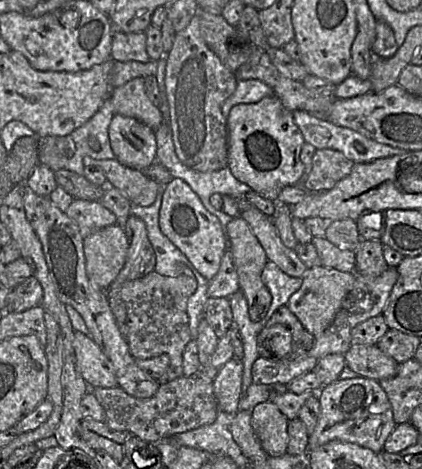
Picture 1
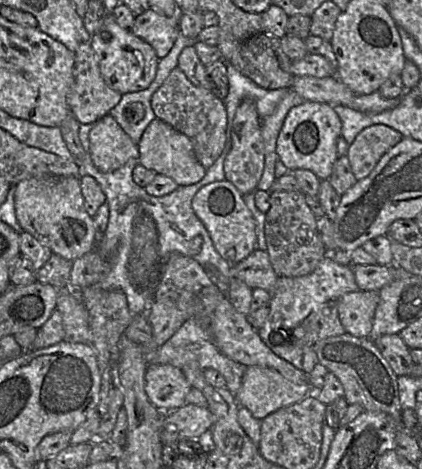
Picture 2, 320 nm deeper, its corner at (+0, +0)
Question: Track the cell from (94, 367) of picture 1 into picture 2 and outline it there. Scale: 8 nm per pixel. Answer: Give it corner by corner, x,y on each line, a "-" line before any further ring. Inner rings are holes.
147,364
145,391
152,404
161,411
168,413
184,406
191,388
179,368
169,364

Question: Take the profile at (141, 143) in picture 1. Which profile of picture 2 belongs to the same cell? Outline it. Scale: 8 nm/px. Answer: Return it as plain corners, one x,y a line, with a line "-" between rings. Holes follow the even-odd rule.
158,118
148,124
138,143
138,149
138,163
141,166
172,178
179,186
196,184
206,174
206,168
195,156
191,139

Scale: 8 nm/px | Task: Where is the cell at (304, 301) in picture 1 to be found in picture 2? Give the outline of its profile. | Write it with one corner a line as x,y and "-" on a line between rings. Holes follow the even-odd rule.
379,291
349,292
337,299
338,313
346,333
367,338
372,330

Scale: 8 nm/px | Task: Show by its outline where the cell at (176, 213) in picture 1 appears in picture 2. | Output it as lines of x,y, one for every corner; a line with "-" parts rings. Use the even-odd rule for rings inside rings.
216,181
200,188
194,195
192,209
207,229
216,251
231,264
246,259
256,250
255,221
243,194
229,181

